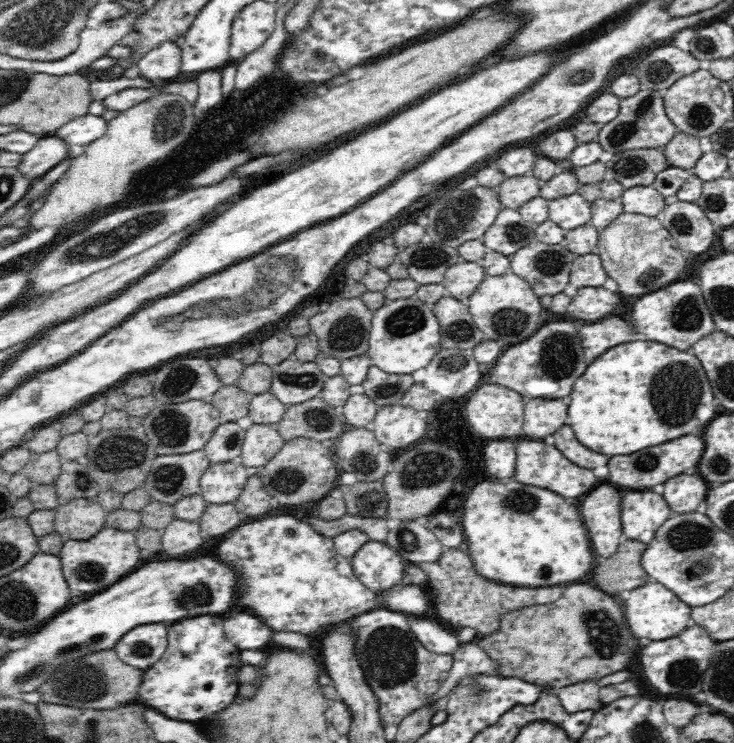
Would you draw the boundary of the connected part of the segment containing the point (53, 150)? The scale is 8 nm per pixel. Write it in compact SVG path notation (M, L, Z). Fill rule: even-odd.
M60 135L42 136L35 144L30 152L24 154L22 164L18 164L18 169L26 175L26 177L35 178L42 177L56 164L60 164L62 160L66 160L70 154L70 145L66 143L66 139Z

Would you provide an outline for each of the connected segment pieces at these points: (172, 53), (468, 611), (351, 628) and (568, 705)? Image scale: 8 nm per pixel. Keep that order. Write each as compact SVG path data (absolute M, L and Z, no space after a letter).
M163 40L141 56L139 75L153 81L169 80L180 73L180 63L180 46L176 41Z
M445 548L437 563L422 563L419 567L428 576L426 584L430 586L428 590L432 594L433 608L442 621L456 626L475 628L478 633L491 633L497 624L498 614L504 610L554 602L562 594L562 586L506 588L502 584L490 584L490 580L482 580L482 576L476 574L470 556L454 548Z
M378 608L355 617L341 628L353 639L353 655L378 701L378 715L388 726L397 727L410 712L426 705L441 690L453 663L452 656L432 652L418 640L410 627L411 617L403 612Z
M586 681L578 684L571 684L554 690L560 700L564 711L574 715L579 711L588 711L592 705L600 699L601 687L597 681Z

